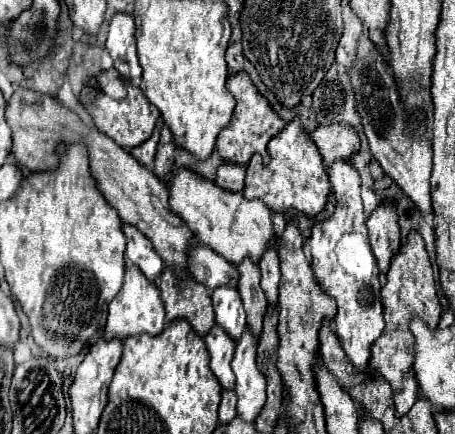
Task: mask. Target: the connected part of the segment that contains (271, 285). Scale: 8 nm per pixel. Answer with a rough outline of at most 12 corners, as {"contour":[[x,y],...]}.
{"contour":[[276,248],[260,260],[260,286],[270,306],[278,300],[280,260]]}

